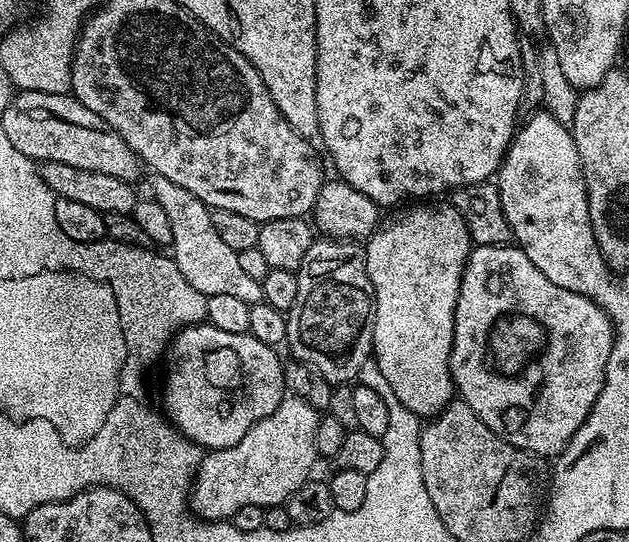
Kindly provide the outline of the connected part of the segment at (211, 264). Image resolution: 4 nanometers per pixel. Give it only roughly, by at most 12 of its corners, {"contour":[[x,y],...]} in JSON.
{"contour":[[153,174],[172,226],[171,258],[210,296],[259,303],[260,280],[190,189]]}

